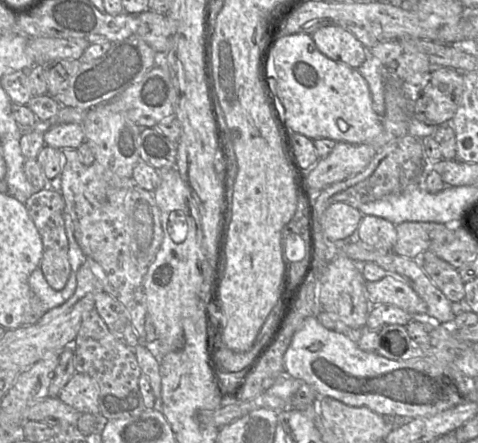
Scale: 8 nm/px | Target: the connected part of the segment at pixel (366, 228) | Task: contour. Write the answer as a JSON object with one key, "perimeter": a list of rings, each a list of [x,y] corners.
{"perimeter":[[[363,215],[356,238],[378,250],[392,250],[397,240],[396,225],[383,218]]]}

